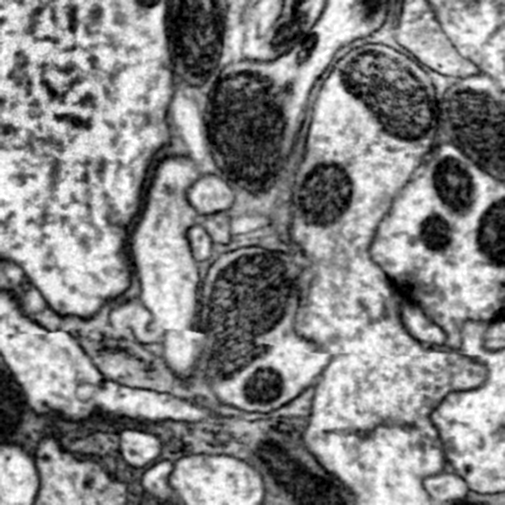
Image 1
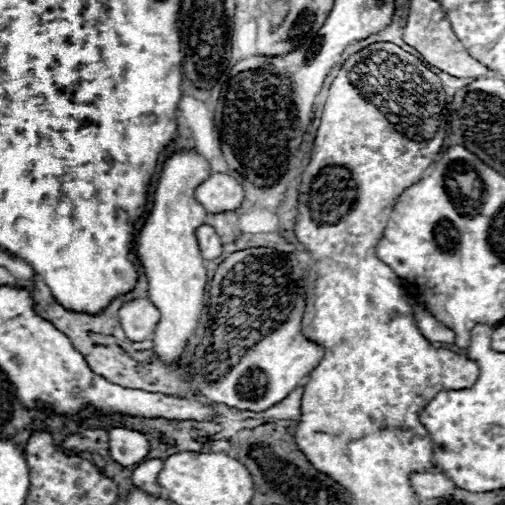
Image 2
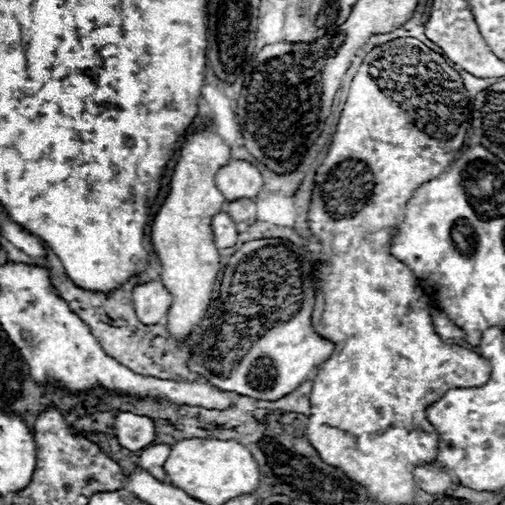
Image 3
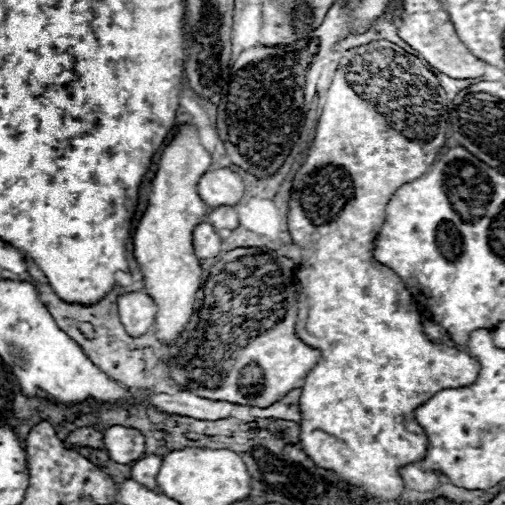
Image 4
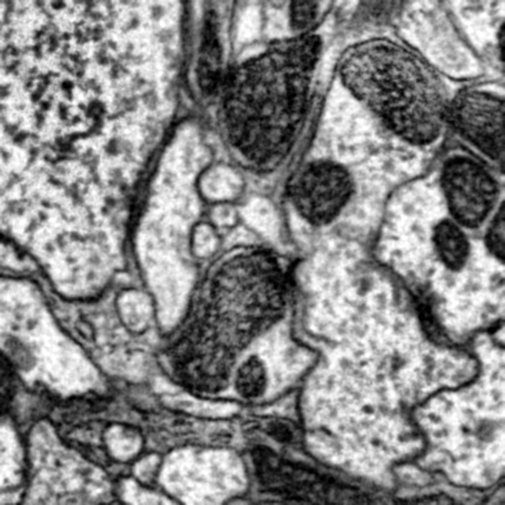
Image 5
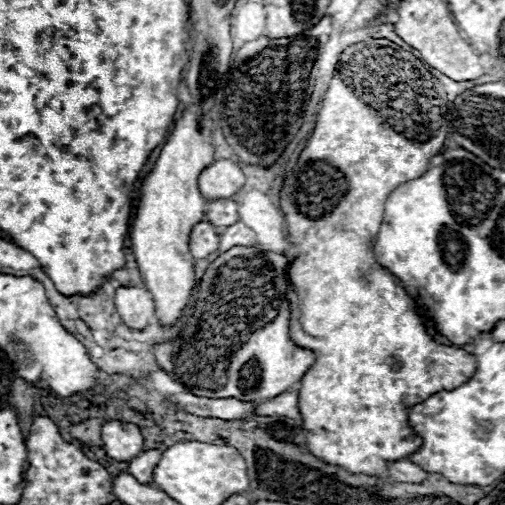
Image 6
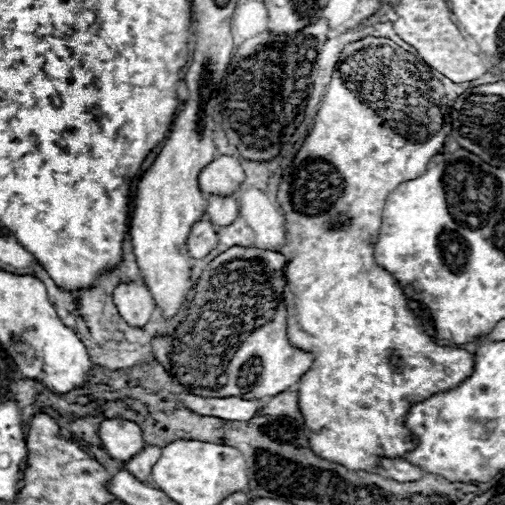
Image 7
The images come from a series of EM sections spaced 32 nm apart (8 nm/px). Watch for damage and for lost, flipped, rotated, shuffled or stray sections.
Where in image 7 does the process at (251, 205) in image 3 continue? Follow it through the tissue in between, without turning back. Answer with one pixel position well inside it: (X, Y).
(222, 211)

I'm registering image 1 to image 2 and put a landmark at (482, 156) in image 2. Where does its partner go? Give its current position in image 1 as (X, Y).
(472, 155)

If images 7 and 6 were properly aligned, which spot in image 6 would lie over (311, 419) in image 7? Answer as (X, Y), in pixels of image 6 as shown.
(311, 419)

